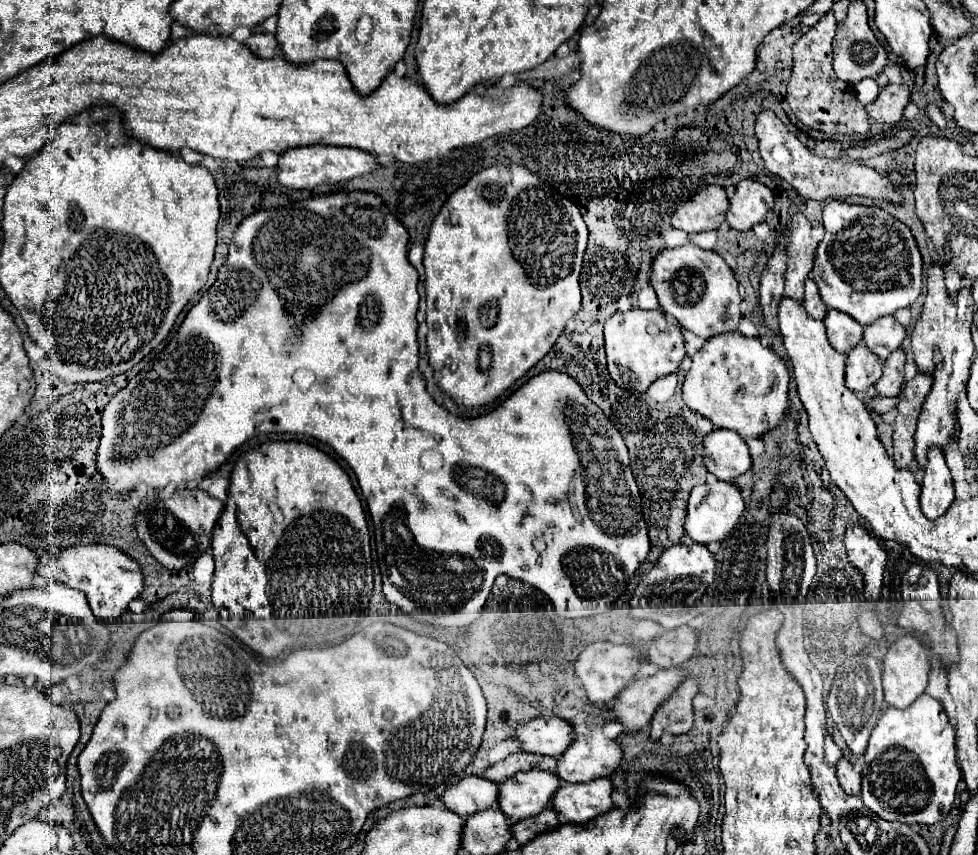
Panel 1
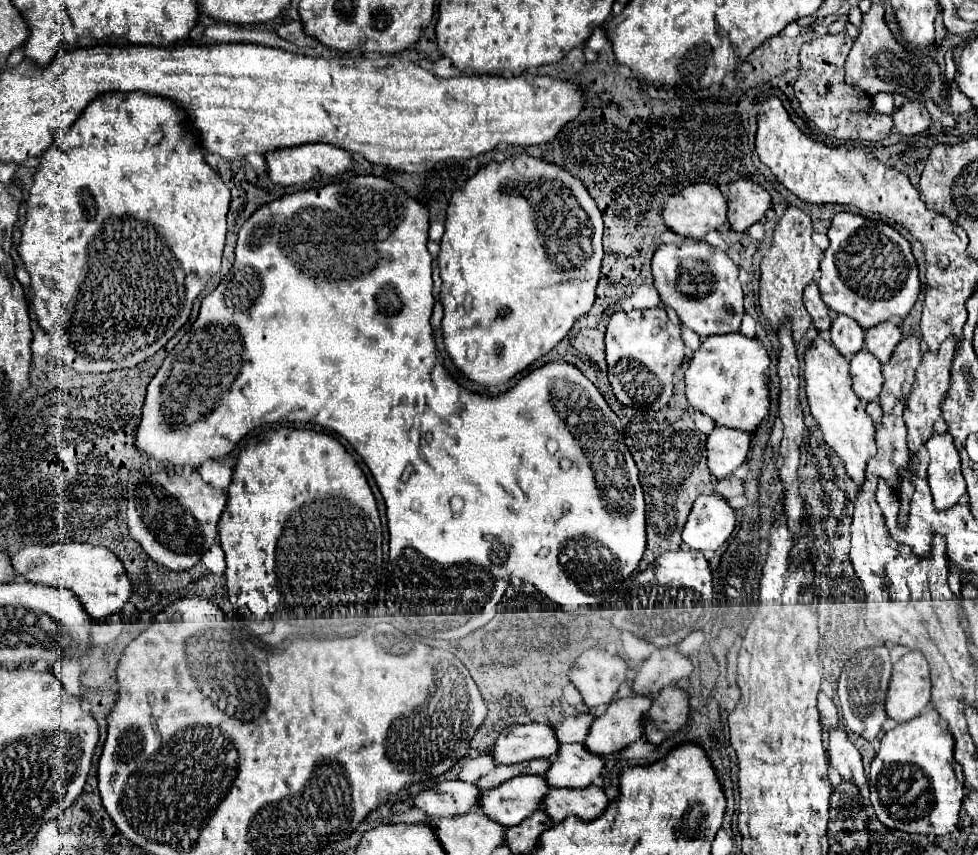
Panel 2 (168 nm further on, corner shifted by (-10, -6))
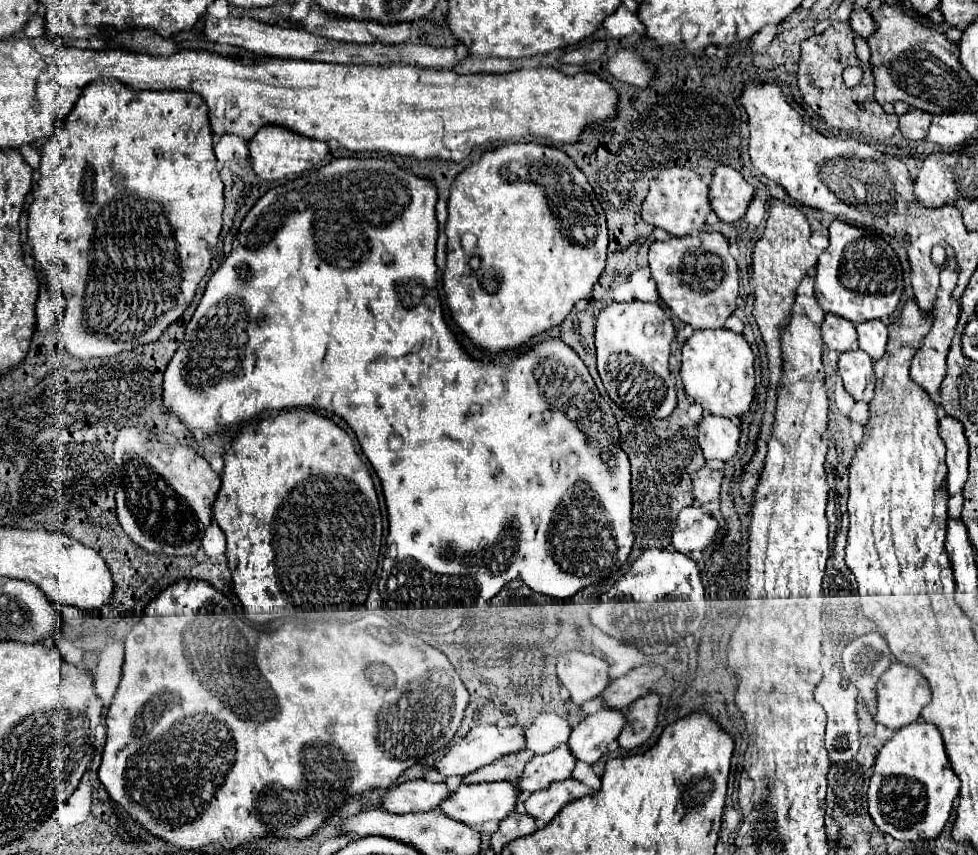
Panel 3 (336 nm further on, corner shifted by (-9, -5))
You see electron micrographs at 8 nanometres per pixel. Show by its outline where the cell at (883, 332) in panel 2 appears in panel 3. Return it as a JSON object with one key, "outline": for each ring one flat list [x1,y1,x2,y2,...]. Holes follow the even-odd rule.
{"outline":[[879,319,863,321,857,325,857,341,859,347,873,359,881,359,887,345,887,325]]}

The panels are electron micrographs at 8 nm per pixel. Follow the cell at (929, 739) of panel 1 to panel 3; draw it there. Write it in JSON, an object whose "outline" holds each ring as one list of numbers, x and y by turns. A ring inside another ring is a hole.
{"outline":[[915,721,899,729,875,759,875,773,867,793,869,815,873,823,893,839,935,839,951,815,953,801,959,795,959,785,959,779,949,767,937,727,925,721]]}

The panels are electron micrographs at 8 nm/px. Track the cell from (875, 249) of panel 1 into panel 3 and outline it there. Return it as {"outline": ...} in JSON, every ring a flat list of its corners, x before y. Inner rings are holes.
{"outline":[[833,221,829,227,831,245,821,253,815,275,815,297,825,313,845,317,853,323,889,317,901,299,903,273,891,245,873,231]]}

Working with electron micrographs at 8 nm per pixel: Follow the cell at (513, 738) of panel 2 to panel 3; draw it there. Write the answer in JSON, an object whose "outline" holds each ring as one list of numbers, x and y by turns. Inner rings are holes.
{"outline":[[477,725,461,739,461,743,453,745,449,749,449,753,433,765,433,769,439,771,445,777,451,777,451,775,461,775,463,777,463,775,467,775,467,773,471,773,471,771,475,771,483,765,493,763,495,759,501,759,503,755,517,753,523,747,525,747,525,743,523,743,523,729,521,727,503,727,503,729,499,729,495,725]]}

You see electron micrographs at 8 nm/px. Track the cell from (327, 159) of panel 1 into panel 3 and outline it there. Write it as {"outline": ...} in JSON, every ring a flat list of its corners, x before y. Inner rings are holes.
{"outline":[[265,125,265,129,257,131,257,137,249,143,249,157,253,163,253,171,261,179,281,179,293,175,301,175,313,169,319,161,329,153,329,145,321,141,309,141,309,137,297,137,297,133,289,133,289,129,277,129,277,125]]}

